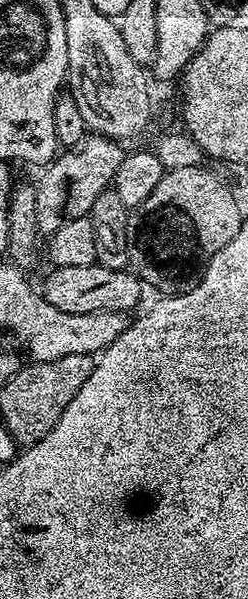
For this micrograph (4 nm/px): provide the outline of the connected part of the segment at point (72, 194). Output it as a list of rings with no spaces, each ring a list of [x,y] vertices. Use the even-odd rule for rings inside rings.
[[[87,134],[75,147],[60,151],[43,172],[35,184],[37,198],[37,226],[40,233],[56,232],[65,222],[73,222],[73,218],[87,216],[93,202],[97,202],[97,194],[108,191],[112,187],[117,166],[121,166],[125,148],[118,140],[107,136]]]

